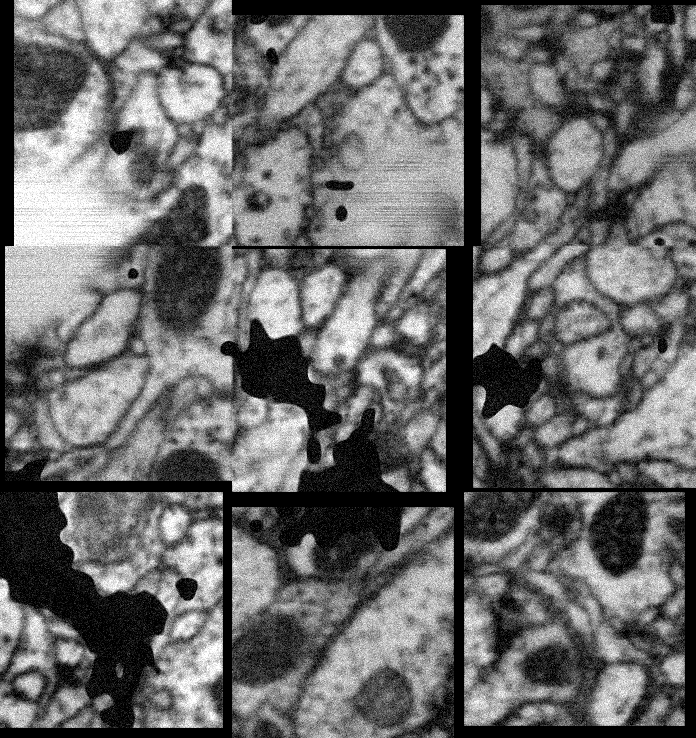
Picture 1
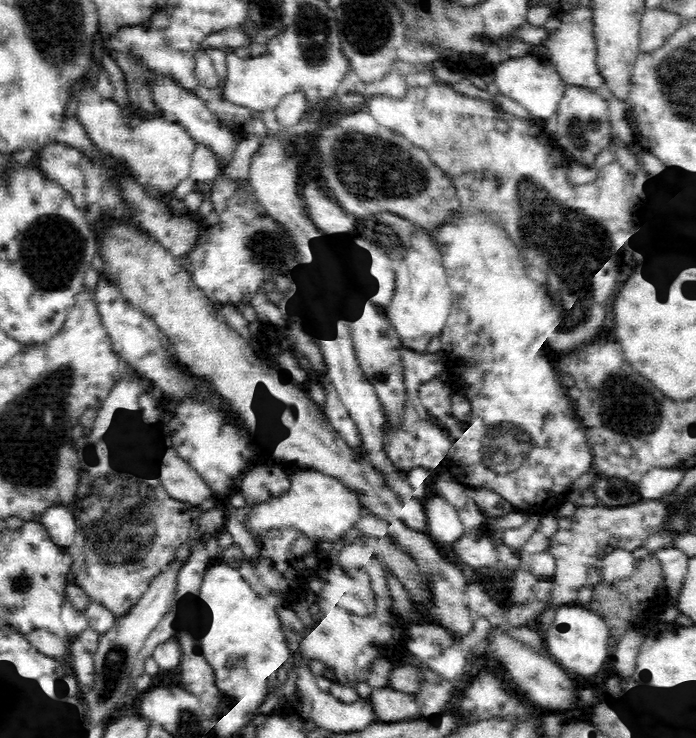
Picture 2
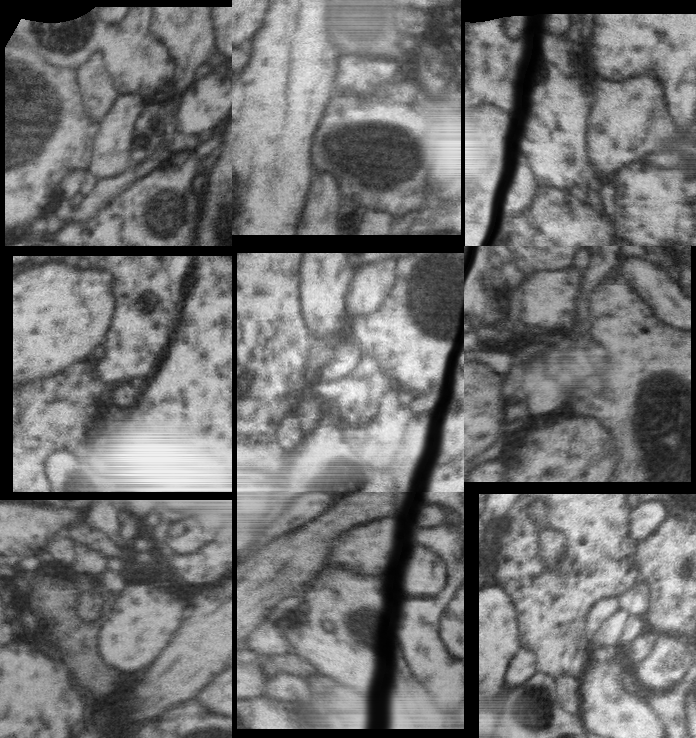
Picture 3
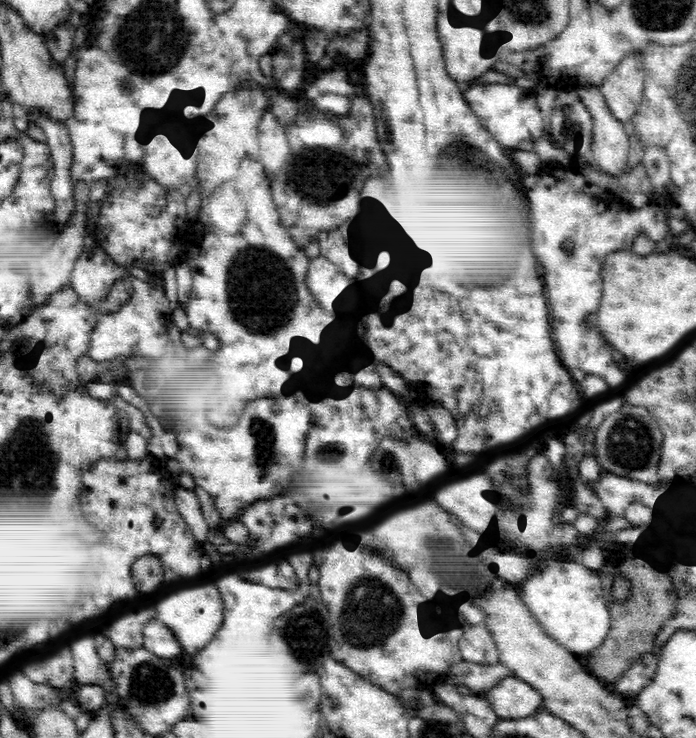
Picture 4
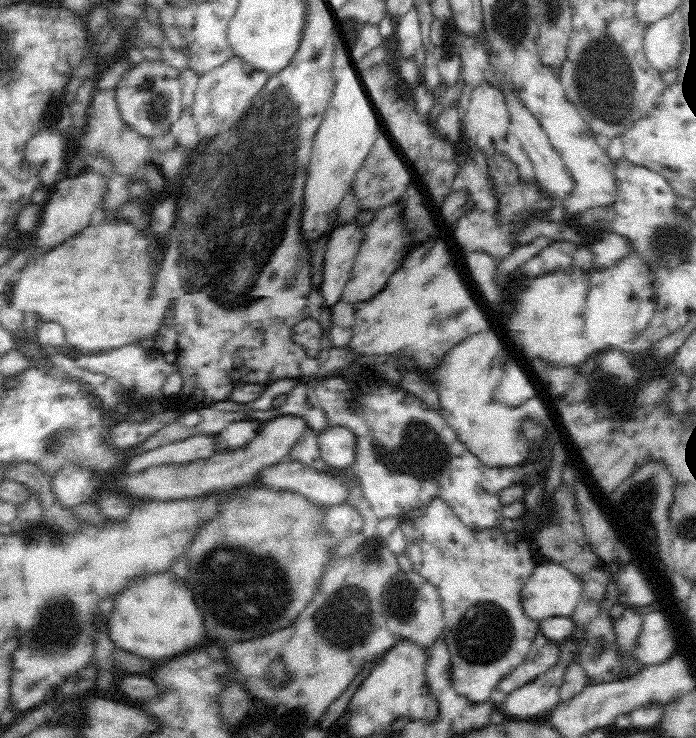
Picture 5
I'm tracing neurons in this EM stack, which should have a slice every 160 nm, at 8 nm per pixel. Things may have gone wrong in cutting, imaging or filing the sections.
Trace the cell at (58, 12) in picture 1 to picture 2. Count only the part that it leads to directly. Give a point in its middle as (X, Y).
(656, 27)

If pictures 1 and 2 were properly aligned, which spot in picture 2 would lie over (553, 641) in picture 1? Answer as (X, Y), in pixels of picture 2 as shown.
(381, 150)

